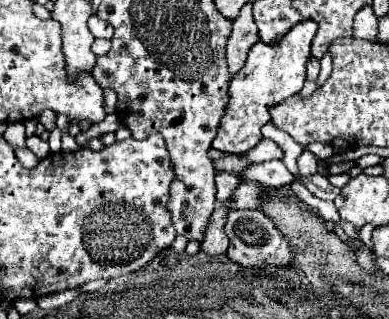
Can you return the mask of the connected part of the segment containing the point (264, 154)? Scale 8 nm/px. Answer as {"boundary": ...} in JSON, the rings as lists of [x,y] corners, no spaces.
{"boundary":[[[262,139],[254,149],[250,149],[246,155],[244,155],[248,161],[252,163],[264,163],[264,161],[272,161],[272,159],[282,159],[284,157],[284,151],[272,143],[272,141],[266,141]]]}

